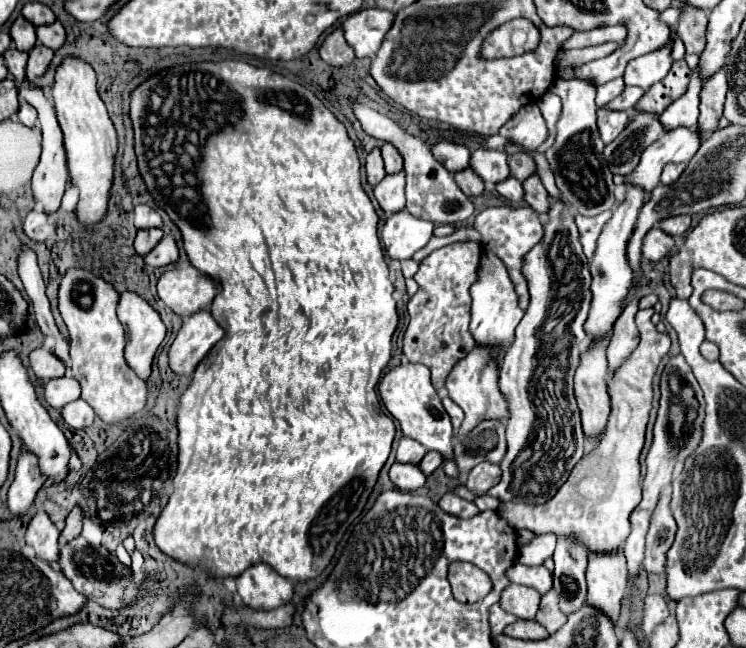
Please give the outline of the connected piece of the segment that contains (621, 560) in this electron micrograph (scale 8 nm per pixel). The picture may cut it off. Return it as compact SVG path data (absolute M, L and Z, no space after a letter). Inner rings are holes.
M622 552L592 554L588 558L588 604L604 610L616 624L620 616L620 602L626 592L626 558Z

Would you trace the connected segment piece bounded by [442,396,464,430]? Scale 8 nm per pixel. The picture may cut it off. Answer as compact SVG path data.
M448 396L442 398L442 404L444 404L446 412L448 412L450 418L452 418L452 426L454 426L454 430L458 430L460 424L462 424L462 420L464 420L464 412L462 412L462 408L460 408L458 404L454 404Z

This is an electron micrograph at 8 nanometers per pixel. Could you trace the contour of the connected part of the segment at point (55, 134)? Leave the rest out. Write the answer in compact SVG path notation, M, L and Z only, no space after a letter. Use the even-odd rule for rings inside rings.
M24 82L22 84L22 90L20 90L20 100L26 100L28 104L32 104L38 110L38 120L40 120L40 128L42 128L42 136L44 136L44 142L42 142L42 158L40 158L40 164L36 166L34 176L32 176L32 182L30 182L32 184L32 196L34 196L34 202L42 204L42 208L48 210L48 214L54 214L60 208L60 200L64 196L66 180L68 180L66 154L64 154L64 146L62 146L62 130L58 126L54 108L50 106L46 94L40 88L34 88L32 84Z

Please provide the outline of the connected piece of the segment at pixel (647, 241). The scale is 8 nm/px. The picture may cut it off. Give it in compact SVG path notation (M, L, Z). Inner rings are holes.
M654 226L642 242L642 256L656 262L662 260L670 250L674 250L674 238L664 234L664 230L660 230L658 226Z

